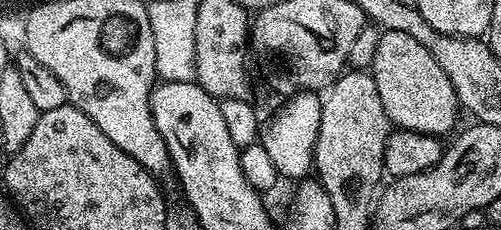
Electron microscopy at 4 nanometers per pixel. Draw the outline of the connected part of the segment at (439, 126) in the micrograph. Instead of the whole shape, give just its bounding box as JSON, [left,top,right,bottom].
[369,29,461,138]

